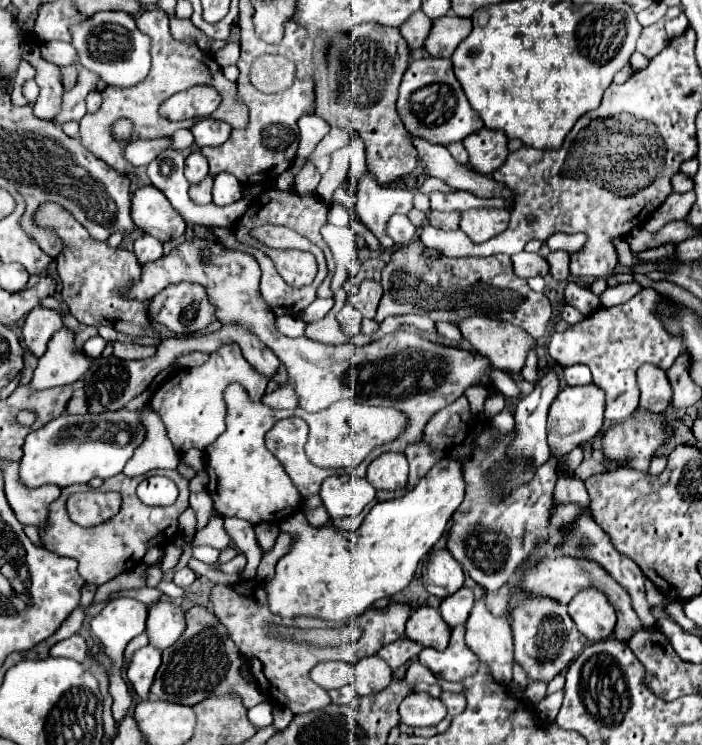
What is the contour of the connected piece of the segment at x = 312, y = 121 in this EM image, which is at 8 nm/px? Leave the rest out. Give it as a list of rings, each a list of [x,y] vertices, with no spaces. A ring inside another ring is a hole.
[[[306,114],[298,120],[298,128],[300,128],[300,148],[298,148],[298,156],[292,164],[292,168],[298,168],[298,164],[302,164],[302,160],[306,156],[310,156],[316,148],[316,144],[328,134],[330,126],[316,114]]]

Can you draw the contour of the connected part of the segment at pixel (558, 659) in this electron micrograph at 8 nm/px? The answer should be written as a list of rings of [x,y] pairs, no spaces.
[[[522,588],[512,590],[510,618],[514,630],[514,658],[530,678],[542,678],[550,682],[582,652],[588,642],[570,618],[568,604],[562,604],[550,596],[536,596]]]

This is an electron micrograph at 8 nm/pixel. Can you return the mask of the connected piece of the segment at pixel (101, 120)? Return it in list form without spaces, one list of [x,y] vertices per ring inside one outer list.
[[[150,10],[148,14],[140,14],[136,20],[140,32],[144,32],[146,36],[150,36],[152,40],[152,68],[148,72],[148,76],[128,88],[116,88],[116,86],[108,86],[102,92],[102,106],[96,114],[86,114],[80,120],[80,140],[82,144],[100,160],[104,160],[106,164],[110,164],[112,168],[116,168],[122,174],[128,174],[132,170],[132,165],[123,157],[123,146],[118,144],[118,140],[112,136],[112,124],[118,122],[120,118],[126,118],[132,122],[132,136],[130,140],[154,140],[154,138],[164,138],[174,134],[180,128],[192,128],[196,120],[182,120],[182,122],[170,122],[160,118],[158,114],[158,106],[170,98],[176,92],[188,90],[192,86],[212,86],[218,90],[222,102],[220,106],[210,114],[214,120],[224,120],[232,126],[246,126],[246,108],[242,108],[242,104],[238,104],[236,100],[236,84],[226,80],[218,62],[214,60],[214,56],[202,52],[198,46],[186,46],[184,42],[174,40],[174,36],[170,34],[170,18],[162,12],[162,10]]]

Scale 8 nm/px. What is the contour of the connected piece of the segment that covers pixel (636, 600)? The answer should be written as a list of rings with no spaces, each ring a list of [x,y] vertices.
[[[586,510],[584,516],[580,516],[580,522],[576,524],[576,528],[568,532],[568,536],[566,536],[564,544],[560,546],[560,550],[562,550],[564,554],[590,558],[590,560],[602,564],[602,566],[608,570],[608,574],[610,574],[620,586],[624,586],[624,588],[628,590],[628,594],[630,594],[630,598],[632,598],[632,608],[636,610],[638,618],[642,620],[642,626],[656,626],[656,618],[650,614],[650,606],[648,606],[648,602],[646,602],[646,592],[644,592],[646,576],[644,576],[644,572],[638,568],[638,564],[636,564],[634,560],[630,560],[628,556],[620,554],[620,552],[610,544],[610,538],[606,536],[606,532],[602,532],[602,528],[598,528],[598,524],[592,520],[592,516],[590,516],[588,510]]]

